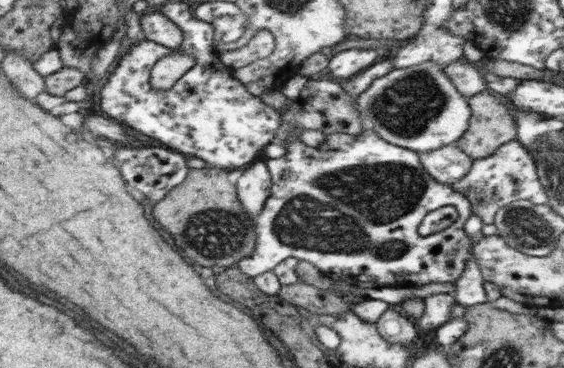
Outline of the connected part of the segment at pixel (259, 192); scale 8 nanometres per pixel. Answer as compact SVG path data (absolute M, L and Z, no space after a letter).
M261 156L246 166L237 181L238 199L244 205L246 215L255 219L262 211L272 187L272 179L266 166L266 158Z

